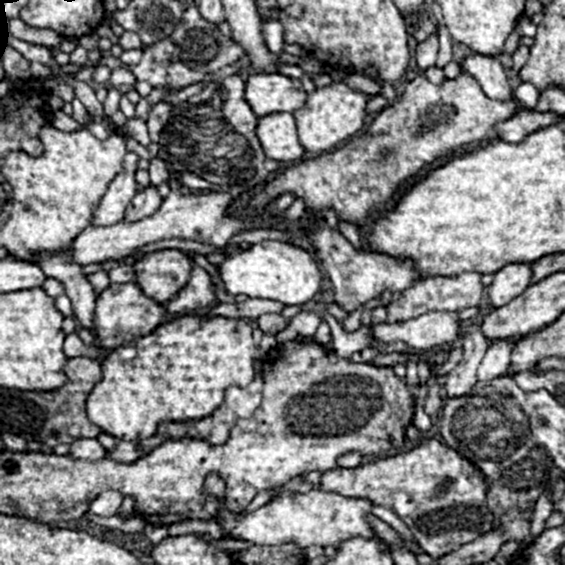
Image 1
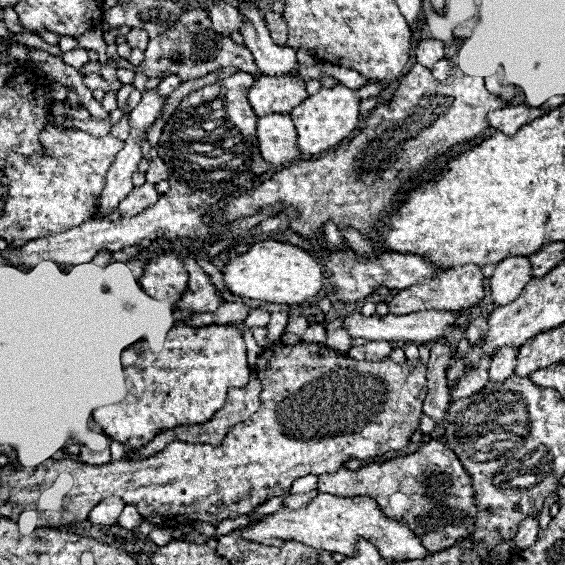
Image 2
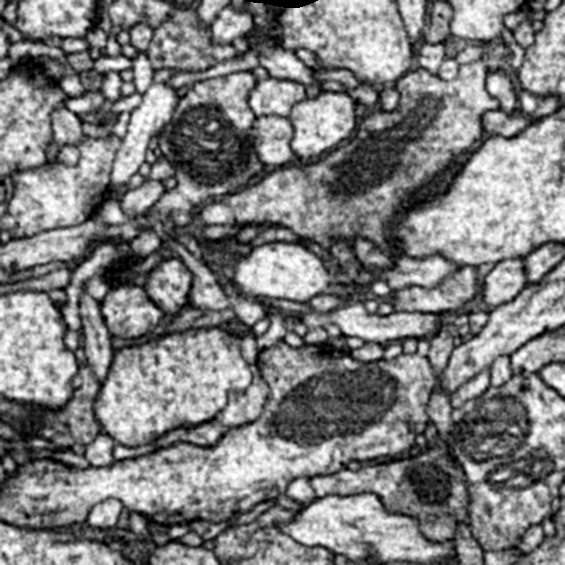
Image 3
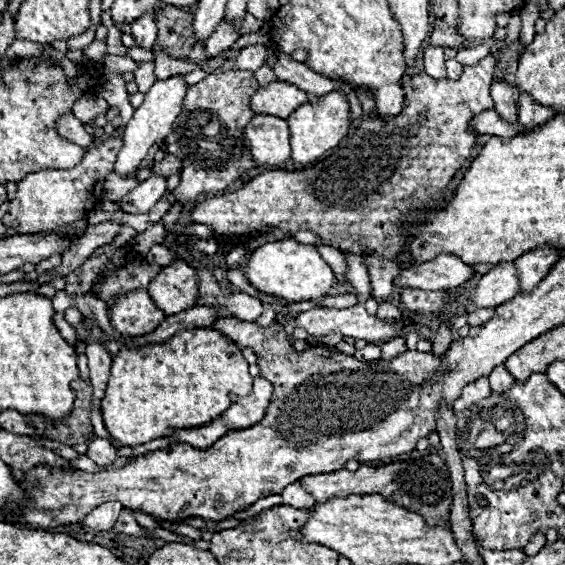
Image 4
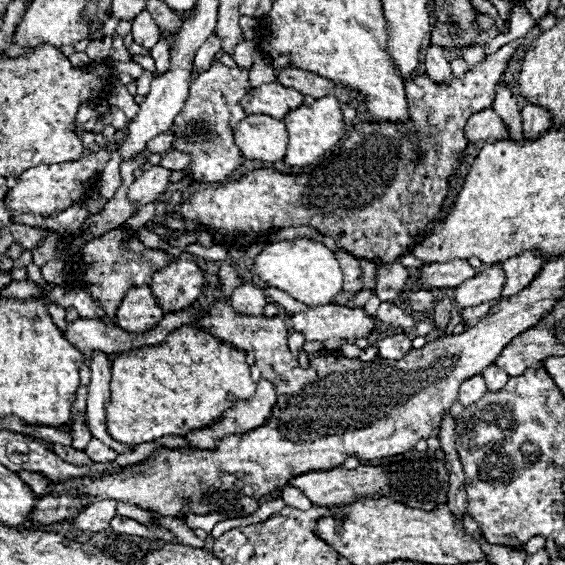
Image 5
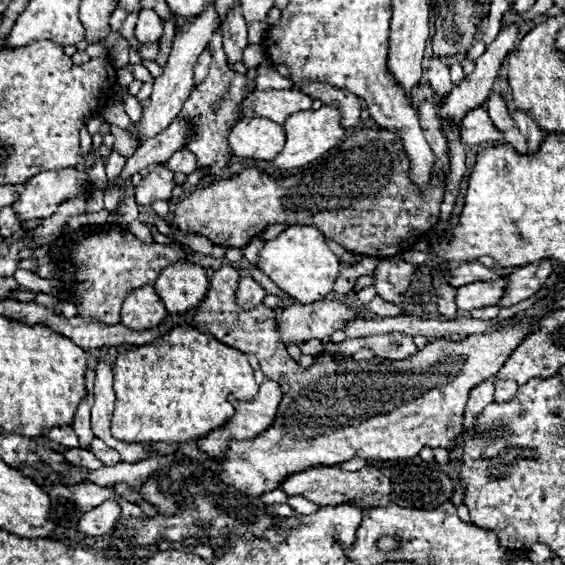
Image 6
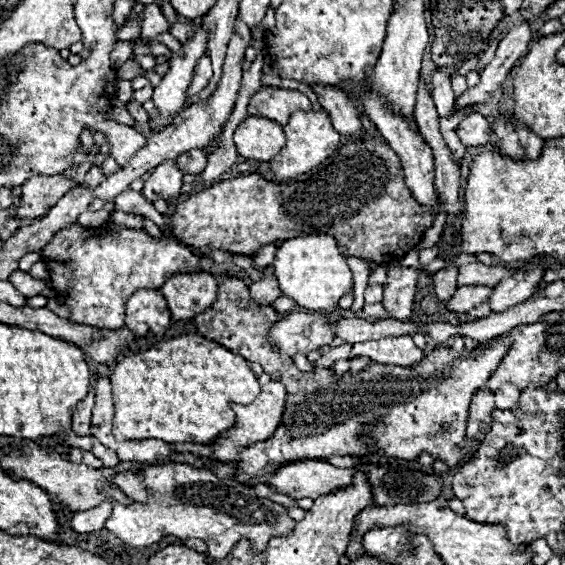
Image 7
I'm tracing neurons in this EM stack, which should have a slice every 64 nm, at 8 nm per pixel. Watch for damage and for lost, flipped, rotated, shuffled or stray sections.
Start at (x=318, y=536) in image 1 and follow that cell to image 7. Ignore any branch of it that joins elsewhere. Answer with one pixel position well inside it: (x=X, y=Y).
(x=476, y=552)

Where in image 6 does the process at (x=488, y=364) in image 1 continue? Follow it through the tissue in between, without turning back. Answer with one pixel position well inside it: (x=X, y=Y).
(x=506, y=390)

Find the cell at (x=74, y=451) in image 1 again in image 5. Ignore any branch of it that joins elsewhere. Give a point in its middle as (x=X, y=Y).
(x=97, y=451)

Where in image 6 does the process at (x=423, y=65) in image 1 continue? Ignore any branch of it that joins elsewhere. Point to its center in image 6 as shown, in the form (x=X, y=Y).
(x=439, y=77)

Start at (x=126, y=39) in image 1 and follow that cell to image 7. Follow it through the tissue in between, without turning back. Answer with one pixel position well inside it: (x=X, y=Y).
(x=153, y=23)

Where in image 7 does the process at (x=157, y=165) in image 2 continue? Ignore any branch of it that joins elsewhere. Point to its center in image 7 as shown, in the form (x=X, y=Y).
(x=193, y=163)

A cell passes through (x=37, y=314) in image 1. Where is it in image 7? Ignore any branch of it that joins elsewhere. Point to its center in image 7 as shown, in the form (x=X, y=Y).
(x=19, y=381)

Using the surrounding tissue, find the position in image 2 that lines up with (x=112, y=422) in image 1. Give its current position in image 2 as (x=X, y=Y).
(x=115, y=425)

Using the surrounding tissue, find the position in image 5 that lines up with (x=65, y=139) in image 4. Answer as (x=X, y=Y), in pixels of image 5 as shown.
(x=66, y=134)

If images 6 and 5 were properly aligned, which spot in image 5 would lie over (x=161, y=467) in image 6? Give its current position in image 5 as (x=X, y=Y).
(x=160, y=465)

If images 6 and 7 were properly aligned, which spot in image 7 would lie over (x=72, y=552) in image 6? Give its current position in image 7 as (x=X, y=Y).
(x=68, y=550)

